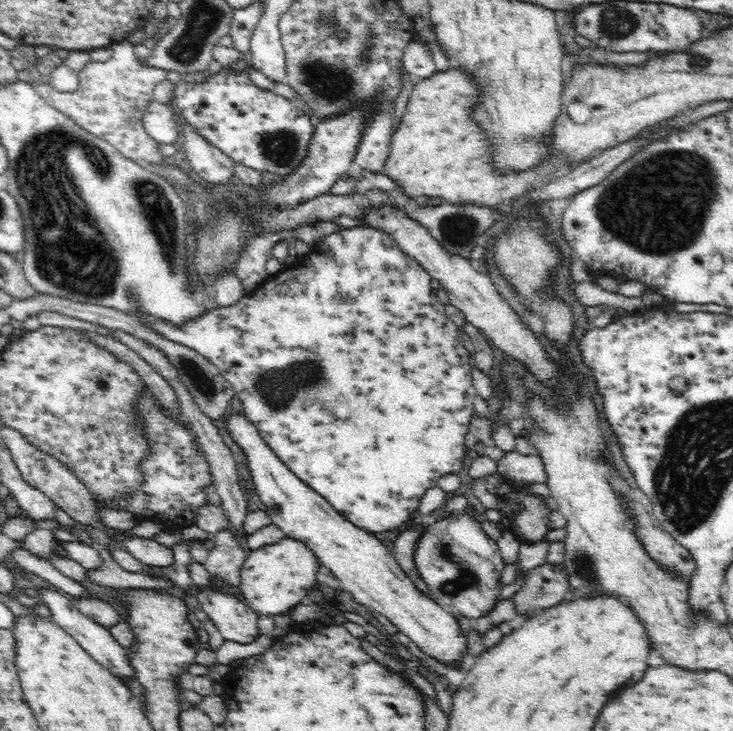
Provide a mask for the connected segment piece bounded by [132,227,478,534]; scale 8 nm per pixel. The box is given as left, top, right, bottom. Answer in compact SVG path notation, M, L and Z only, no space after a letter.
M374 227L341 228L340 232L326 236L314 248L314 254L316 256L308 256L304 260L304 266L294 265L290 270L278 272L276 278L262 282L250 298L240 298L232 306L206 310L196 318L184 319L180 323L164 322L149 314L141 314L141 311L138 314L132 312L132 317L142 321L146 328L154 329L154 332L163 337L199 352L215 364L238 395L237 403L243 414L256 426L276 457L302 479L302 482L321 494L350 523L371 534L409 528L412 524L410 520L418 511L420 498L426 494L426 490L434 488L438 478L462 470L467 447L466 434L470 430L474 400L478 399L470 373L470 353L460 340L460 335L458 336L459 328L450 320L444 311L446 308L434 294L433 278L416 259L400 249L400 245L388 232Z

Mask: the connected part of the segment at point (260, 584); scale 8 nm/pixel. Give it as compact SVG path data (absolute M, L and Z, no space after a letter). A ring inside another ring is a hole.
M286 536L277 543L251 550L241 570L241 584L238 582L232 591L242 604L260 615L289 612L297 604L308 602L308 590L317 586L318 562L306 545Z

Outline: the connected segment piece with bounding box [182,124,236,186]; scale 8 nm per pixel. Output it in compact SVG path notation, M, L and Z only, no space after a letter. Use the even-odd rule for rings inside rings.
M189 124L183 126L185 158L199 177L214 184L228 186L236 175L234 162L219 148L206 142Z

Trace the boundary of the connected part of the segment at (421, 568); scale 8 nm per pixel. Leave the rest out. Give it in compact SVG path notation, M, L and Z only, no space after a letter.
M452 516L448 520L440 520L436 524L432 524L424 538L420 538L420 542L416 544L414 550L414 561L416 561L416 569L422 577L422 581L428 585L428 595L434 600L438 600L438 604L442 604L446 611L455 616L466 616L466 618L482 618L488 612L494 610L494 606L503 600L500 597L499 588L502 588L500 576L502 570L507 564L504 563L496 541L490 539L484 532L479 522L470 516Z

